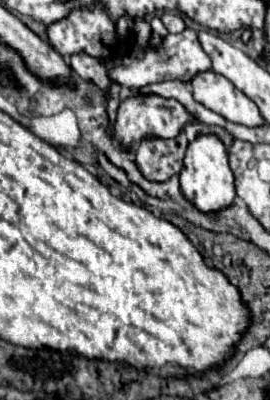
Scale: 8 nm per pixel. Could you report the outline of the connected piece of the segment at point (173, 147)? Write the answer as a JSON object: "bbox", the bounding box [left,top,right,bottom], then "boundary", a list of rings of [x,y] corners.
{"bbox":[135,133,185,183],"boundary":[[[185,133],[175,139],[145,139],[135,149],[135,165],[147,181],[163,183],[183,169],[185,151]]]}

